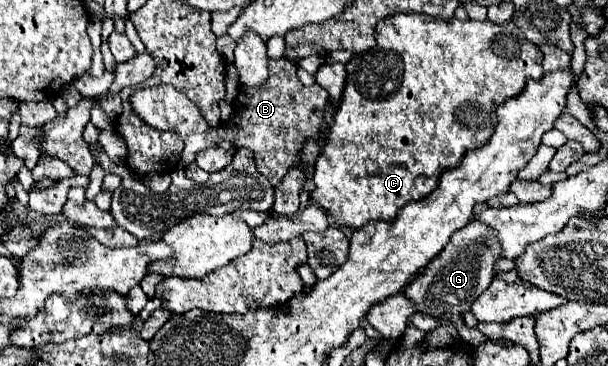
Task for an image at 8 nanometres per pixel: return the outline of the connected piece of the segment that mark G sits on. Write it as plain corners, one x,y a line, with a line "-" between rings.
473,219
469,225
453,233
443,251
433,257
433,261
425,267
425,271
405,289
405,295
417,303
419,313
429,313
433,317
441,317
443,313
457,311
461,307
461,315
469,311
473,301
489,287
495,277
495,263
501,257
501,243
485,223

